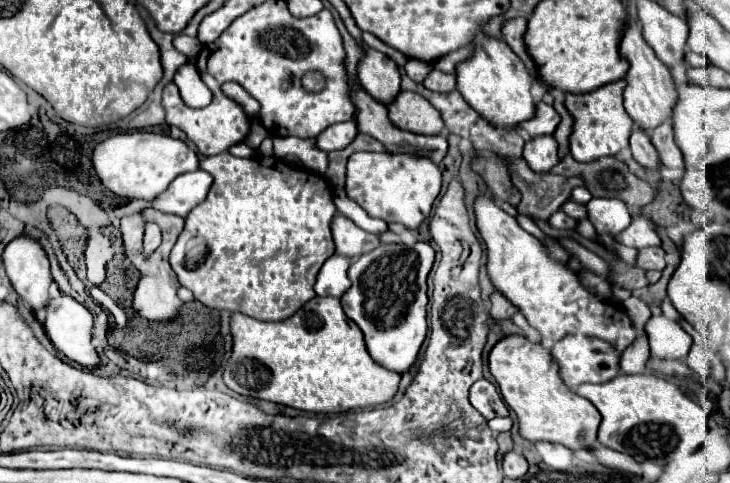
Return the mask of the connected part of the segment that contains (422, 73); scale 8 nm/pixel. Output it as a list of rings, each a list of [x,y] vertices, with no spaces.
[[[410,58],[404,66],[406,74],[415,82],[422,84],[432,70],[432,65],[420,60]]]

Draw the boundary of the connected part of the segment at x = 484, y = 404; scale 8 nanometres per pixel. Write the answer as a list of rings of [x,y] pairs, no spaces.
[[[478,380],[472,384],[470,388],[470,404],[486,418],[492,420],[496,416],[508,416],[508,408],[502,400],[502,396],[498,394],[496,386],[490,384],[488,380]]]

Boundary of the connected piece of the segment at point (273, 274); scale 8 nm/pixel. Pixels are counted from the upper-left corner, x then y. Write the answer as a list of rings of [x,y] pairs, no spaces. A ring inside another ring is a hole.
[[[224,152],[208,156],[200,162],[200,168],[212,174],[214,184],[206,200],[186,216],[186,226],[170,252],[170,266],[178,282],[208,308],[242,312],[268,322],[290,318],[316,296],[314,282],[320,264],[334,254],[330,222],[336,206],[330,184],[324,176],[304,168],[290,168],[276,156],[236,158]]]

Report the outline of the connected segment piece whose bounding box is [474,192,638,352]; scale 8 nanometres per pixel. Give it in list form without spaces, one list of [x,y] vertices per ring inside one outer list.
[[[486,192],[478,194],[474,200],[474,216],[476,228],[480,232],[480,240],[486,246],[486,270],[492,284],[526,316],[528,324],[534,326],[542,338],[560,340],[566,334],[588,334],[602,340],[608,340],[616,346],[616,350],[626,350],[634,338],[636,330],[630,328],[630,320],[626,312],[618,312],[618,308],[608,306],[598,296],[590,294],[584,286],[580,286],[576,272],[568,266],[552,262],[544,252],[538,238],[524,232],[516,218],[506,214]]]

